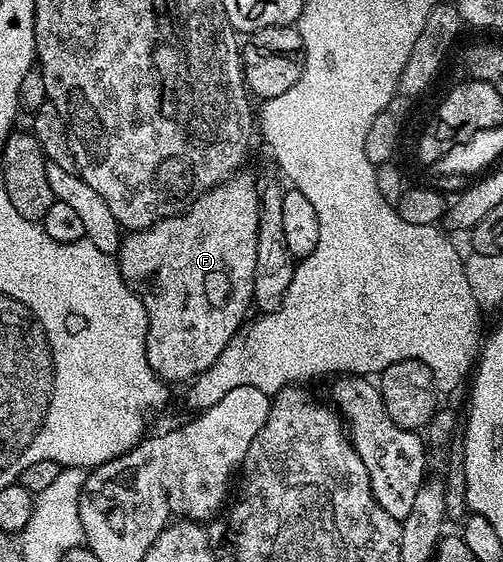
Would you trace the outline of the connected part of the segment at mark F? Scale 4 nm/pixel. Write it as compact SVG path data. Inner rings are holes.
M245 172L237 173L235 176L228 178L224 182L219 182L214 188L210 188L205 192L200 198L197 198L195 202L192 203L191 206L188 207L187 210L184 211L183 214L175 214L174 216L170 216L169 218L164 218L160 222L156 222L153 226L147 226L145 230L133 230L131 232L125 233L123 237L120 239L120 248L118 251L118 265L120 267L120 275L126 280L126 284L138 295L138 297L142 300L142 304L146 308L146 312L148 313L148 335L146 336L146 356L148 357L148 363L150 364L150 368L156 373L158 378L164 379L165 383L173 384L172 382L184 382L184 384L191 383L193 379L199 377L204 370L210 368L212 364L216 360L218 360L218 356L222 355L222 350L226 348L226 344L230 339L236 337L238 331L245 325L246 317L244 318L244 313L247 312L248 306L253 305L252 293L254 292L254 264L258 260L258 220L260 219L260 191L261 187L259 185L256 186L256 182L251 178L250 175L244 174Z

